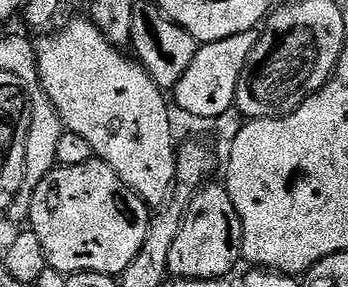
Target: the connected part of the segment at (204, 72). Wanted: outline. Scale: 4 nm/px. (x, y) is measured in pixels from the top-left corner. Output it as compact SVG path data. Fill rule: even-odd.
M252 30L233 34L233 38L221 38L221 42L199 44L193 62L189 62L189 70L181 74L181 82L177 82L173 90L174 107L207 122L215 121L225 110L234 108L241 70L245 70L245 62L249 62L249 54L253 54L258 41L259 32Z

